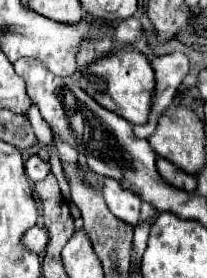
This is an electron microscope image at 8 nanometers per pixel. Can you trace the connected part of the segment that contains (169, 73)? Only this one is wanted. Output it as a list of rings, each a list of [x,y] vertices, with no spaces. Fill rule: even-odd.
[[[172,52],[172,54],[166,54],[166,56],[158,56],[150,64],[154,68],[156,86],[154,86],[154,98],[152,98],[148,122],[144,126],[134,126],[134,134],[138,138],[148,138],[150,132],[154,132],[158,118],[172,104],[174,94],[176,94],[180,82],[186,78],[188,68],[190,68],[188,58],[182,52]]]

